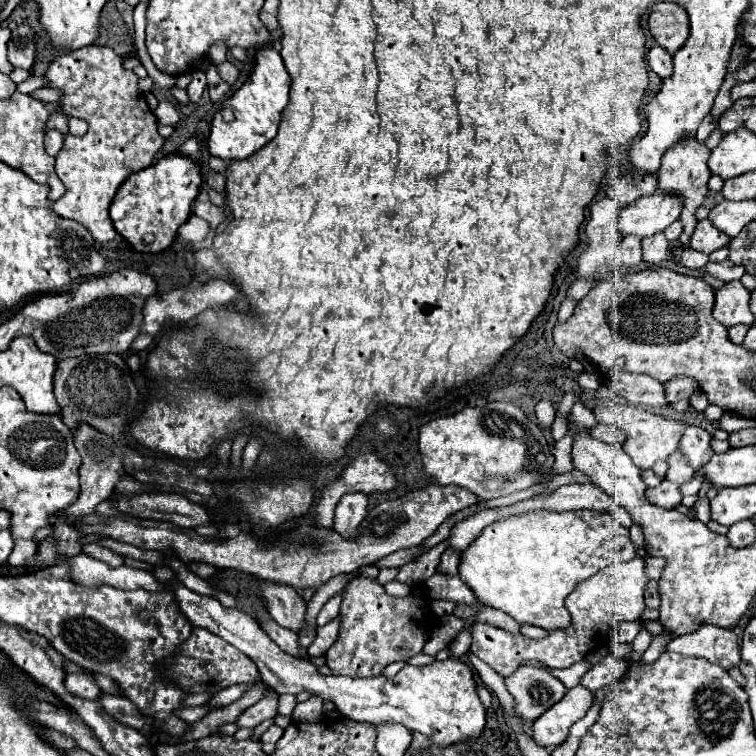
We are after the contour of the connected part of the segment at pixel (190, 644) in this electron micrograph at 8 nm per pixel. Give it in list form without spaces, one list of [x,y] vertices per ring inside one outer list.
[[[193,628],[193,634],[189,640],[179,648],[175,660],[165,660],[167,664],[167,676],[177,680],[177,684],[193,694],[193,692],[219,692],[227,686],[241,684],[241,682],[253,682],[259,674],[255,662],[239,652],[235,646],[229,646],[223,638],[217,638],[217,634],[211,634],[209,630]]]

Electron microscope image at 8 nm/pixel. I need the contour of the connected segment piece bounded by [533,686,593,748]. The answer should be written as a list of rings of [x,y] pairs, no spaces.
[[[583,686],[571,688],[563,700],[533,722],[533,740],[539,746],[559,746],[569,736],[569,728],[581,720],[593,704],[593,694]]]

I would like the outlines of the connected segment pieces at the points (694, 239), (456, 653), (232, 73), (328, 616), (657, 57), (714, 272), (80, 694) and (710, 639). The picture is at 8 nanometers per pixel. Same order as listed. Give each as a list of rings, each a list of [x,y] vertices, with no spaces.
[[[701,220],[695,226],[695,232],[691,236],[691,248],[703,254],[711,254],[717,248],[723,248],[729,244],[729,236],[721,234],[721,230],[717,230],[709,220]]]
[[[465,626],[463,630],[461,630],[461,634],[449,644],[449,652],[451,652],[451,658],[463,658],[467,652],[469,652],[469,646],[471,646],[471,636],[469,636],[469,632],[467,632],[467,628],[469,626]]]
[[[223,62],[223,64],[219,66],[219,74],[223,76],[223,80],[225,80],[225,82],[235,84],[235,82],[239,80],[239,74],[241,74],[241,72],[239,72],[231,62]]]
[[[337,592],[325,606],[323,606],[323,610],[319,612],[319,616],[317,616],[317,626],[323,626],[323,624],[327,624],[327,622],[331,622],[337,614],[339,614],[339,608],[341,608],[341,598],[343,598],[343,592]]]
[[[653,44],[649,50],[649,66],[655,74],[659,74],[661,78],[667,78],[673,72],[671,54],[665,48],[661,48],[659,44]]]
[[[723,260],[723,262],[719,262],[719,264],[707,262],[705,270],[707,270],[713,278],[717,278],[717,280],[721,280],[721,282],[739,280],[739,278],[745,274],[745,268],[743,268],[743,266],[735,266],[731,260]]]
[[[67,674],[65,688],[69,688],[69,692],[75,694],[77,698],[85,698],[85,700],[97,700],[101,694],[95,680],[87,674]]]
[[[703,622],[691,634],[671,638],[671,642],[667,644],[667,650],[679,652],[685,656],[705,658],[713,664],[719,664],[725,670],[733,664],[739,664],[741,660],[735,632],[707,624],[707,622]]]

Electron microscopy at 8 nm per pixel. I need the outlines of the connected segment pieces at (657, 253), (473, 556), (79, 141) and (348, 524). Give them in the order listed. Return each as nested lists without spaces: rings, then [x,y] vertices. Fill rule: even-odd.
[[[655,234],[643,240],[643,260],[649,264],[659,264],[667,258],[667,238],[663,234]]]
[[[527,512],[487,526],[481,536],[473,540],[471,546],[461,554],[459,576],[483,606],[503,610],[519,624],[539,626],[545,630],[563,630],[571,626],[571,614],[565,608],[565,598],[573,586],[613,562],[629,562],[635,556],[637,546],[631,540],[629,530],[621,526],[609,512]]]
[[[89,46],[89,48],[75,50],[73,54],[61,56],[53,62],[53,66],[49,66],[45,78],[47,78],[45,88],[57,88],[63,92],[59,98],[59,108],[49,116],[49,122],[47,122],[47,130],[59,130],[65,136],[63,148],[55,162],[55,170],[57,170],[57,176],[61,178],[61,182],[65,184],[67,194],[53,204],[53,210],[63,218],[71,218],[71,220],[87,226],[97,242],[109,242],[117,236],[117,230],[109,216],[109,206],[111,206],[119,186],[133,172],[147,168],[153,162],[153,156],[157,154],[157,150],[165,142],[157,132],[157,118],[151,112],[151,108],[147,106],[143,92],[137,86],[137,82],[139,82],[137,74],[123,68],[123,58],[111,46]],[[67,118],[87,120],[87,124],[89,124],[87,134],[81,138],[71,136]]]
[[[363,492],[345,494],[335,508],[335,530],[345,538],[355,536],[357,526],[367,516],[367,504],[369,504],[369,496]]]

